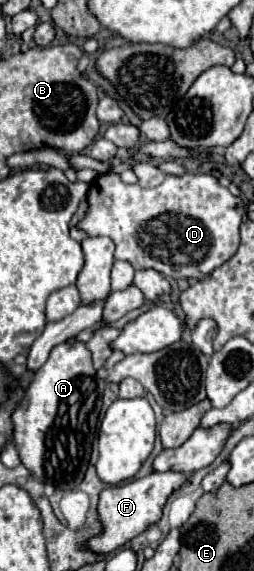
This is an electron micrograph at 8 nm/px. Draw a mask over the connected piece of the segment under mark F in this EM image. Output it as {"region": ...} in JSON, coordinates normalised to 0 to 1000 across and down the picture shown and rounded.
{"region":[[[598,827],[591,834],[520,841],[488,851],[433,851],[402,858],[394,879],[386,879],[386,900],[409,918],[409,935],[386,942],[362,942],[346,949],[346,960],[386,970],[425,970],[472,956],[488,956],[528,939],[559,935],[591,918],[614,918],[638,907],[638,890],[661,876],[661,869],[724,851],[740,844],[740,830],[724,827]]]}

